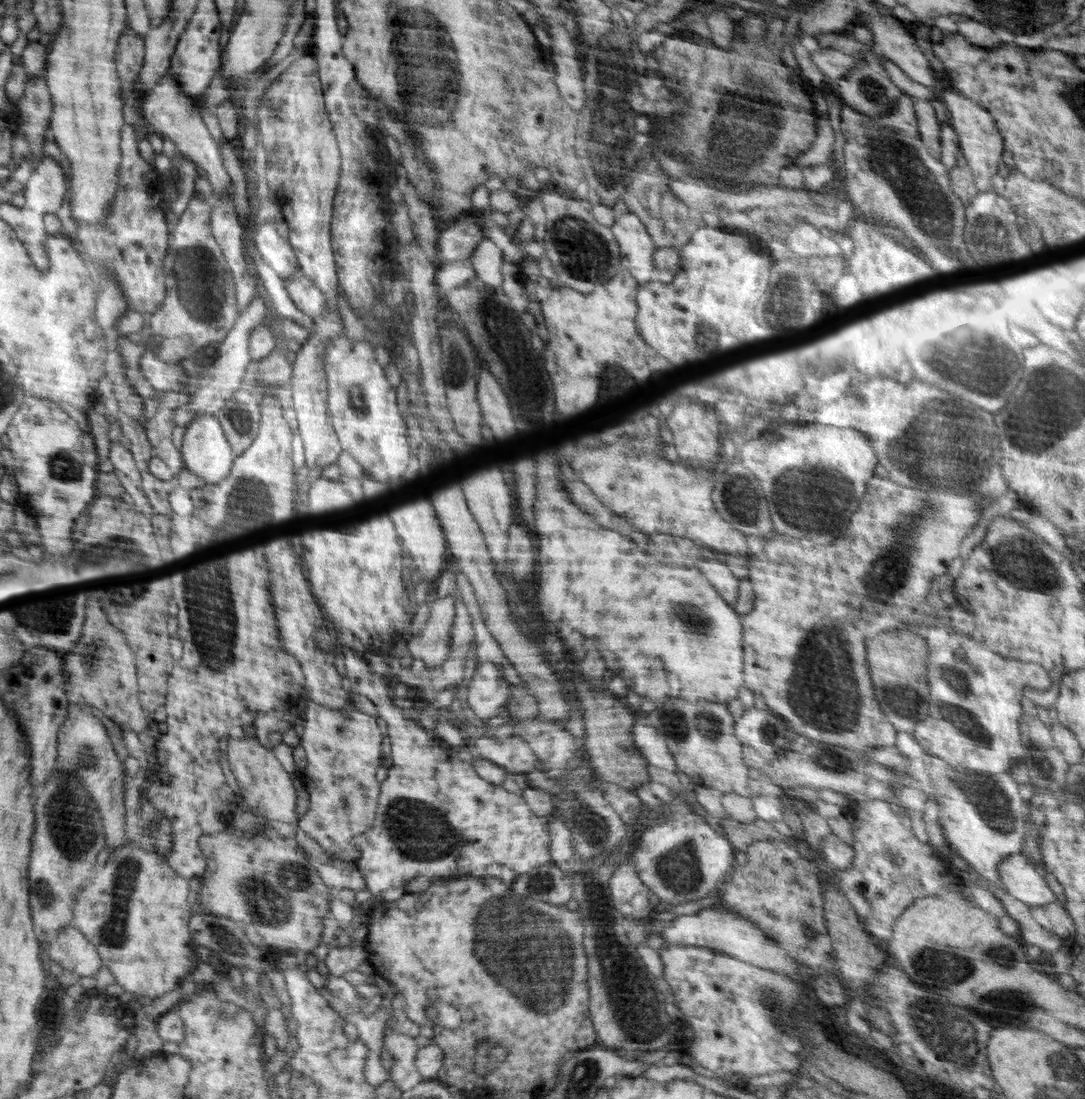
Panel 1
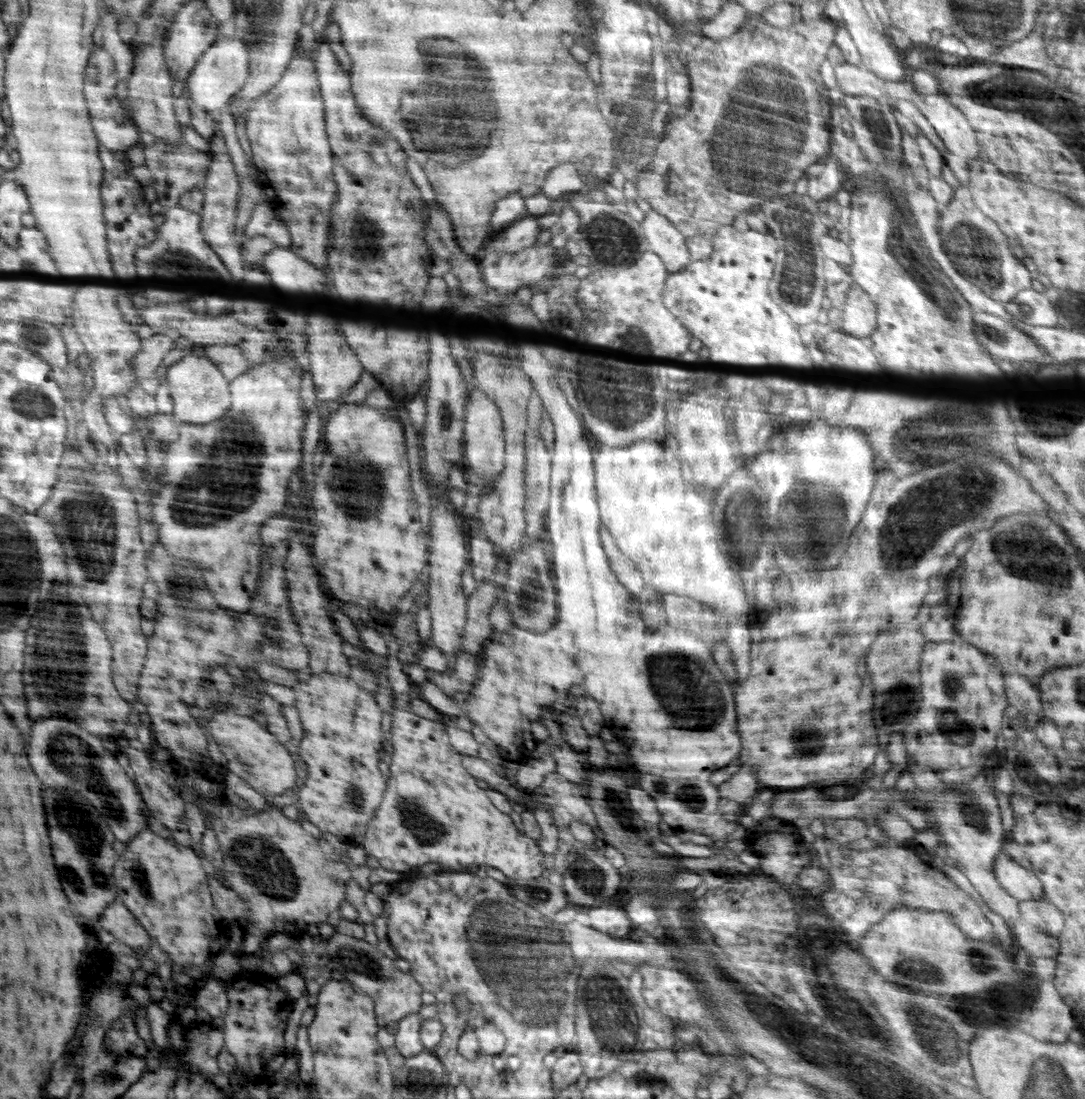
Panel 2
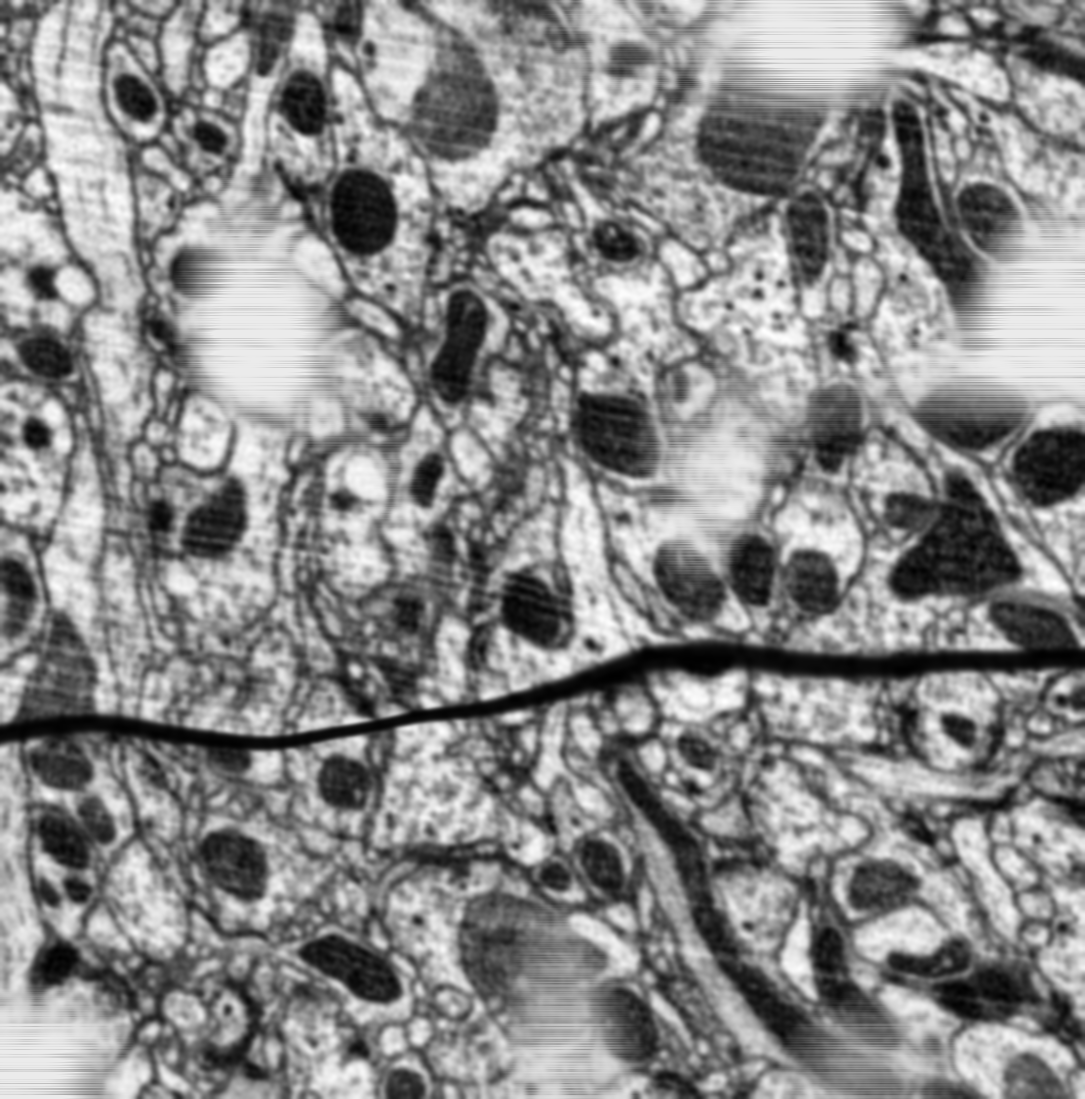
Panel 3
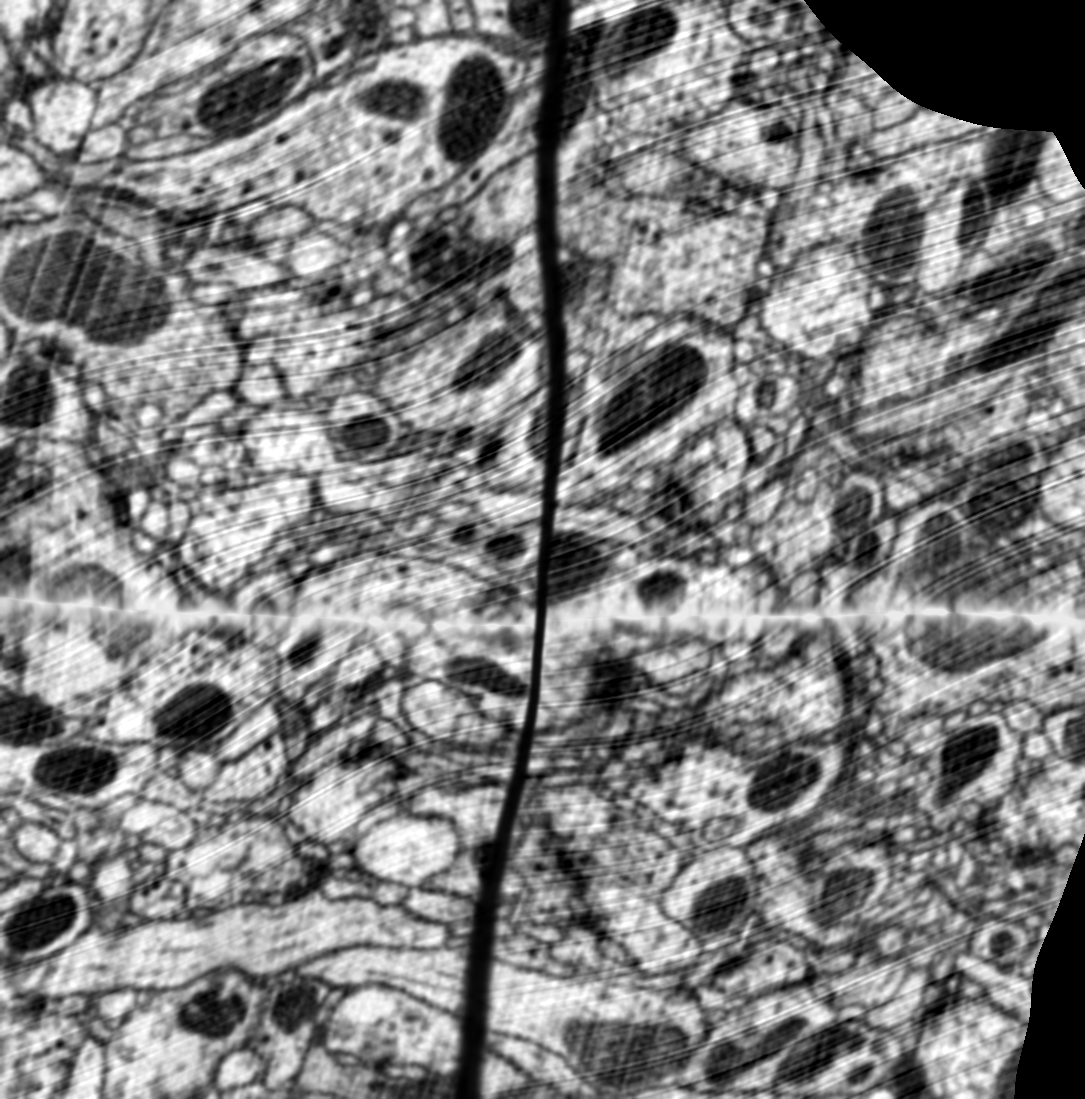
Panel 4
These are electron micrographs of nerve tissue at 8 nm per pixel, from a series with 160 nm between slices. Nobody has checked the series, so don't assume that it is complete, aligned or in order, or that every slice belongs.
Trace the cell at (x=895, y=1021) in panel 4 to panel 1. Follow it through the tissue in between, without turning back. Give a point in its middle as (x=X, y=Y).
(x=70, y=949)

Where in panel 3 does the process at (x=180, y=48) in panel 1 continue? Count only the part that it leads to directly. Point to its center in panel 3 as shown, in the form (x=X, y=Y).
(x=227, y=10)

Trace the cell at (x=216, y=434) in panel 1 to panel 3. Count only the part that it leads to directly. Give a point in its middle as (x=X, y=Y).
(x=204, y=433)

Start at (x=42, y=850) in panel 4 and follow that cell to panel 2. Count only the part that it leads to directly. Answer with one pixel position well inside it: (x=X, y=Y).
(x=223, y=71)

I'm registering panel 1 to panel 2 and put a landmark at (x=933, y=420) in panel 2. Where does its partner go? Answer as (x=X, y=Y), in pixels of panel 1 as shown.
(x=917, y=432)

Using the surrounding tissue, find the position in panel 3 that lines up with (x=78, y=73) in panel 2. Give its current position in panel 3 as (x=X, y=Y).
(x=103, y=56)

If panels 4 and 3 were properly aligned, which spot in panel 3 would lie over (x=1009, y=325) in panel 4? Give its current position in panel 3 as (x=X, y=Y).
(x=810, y=1027)

